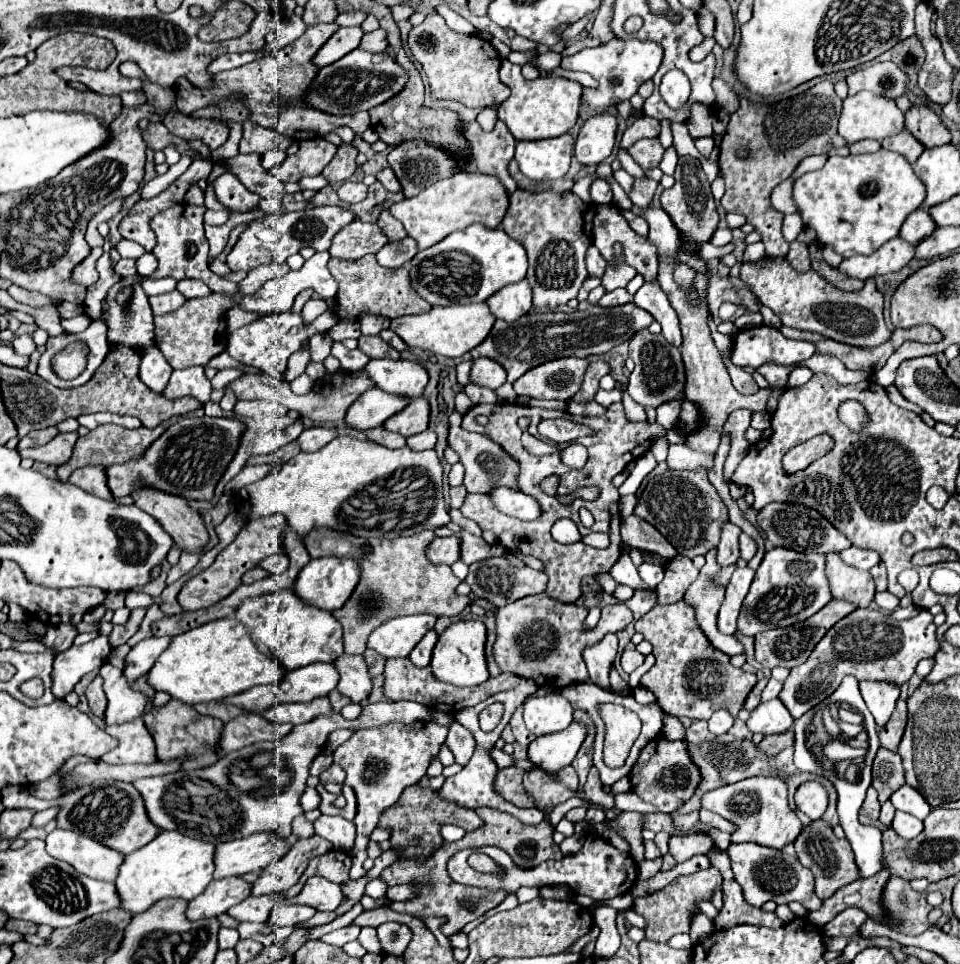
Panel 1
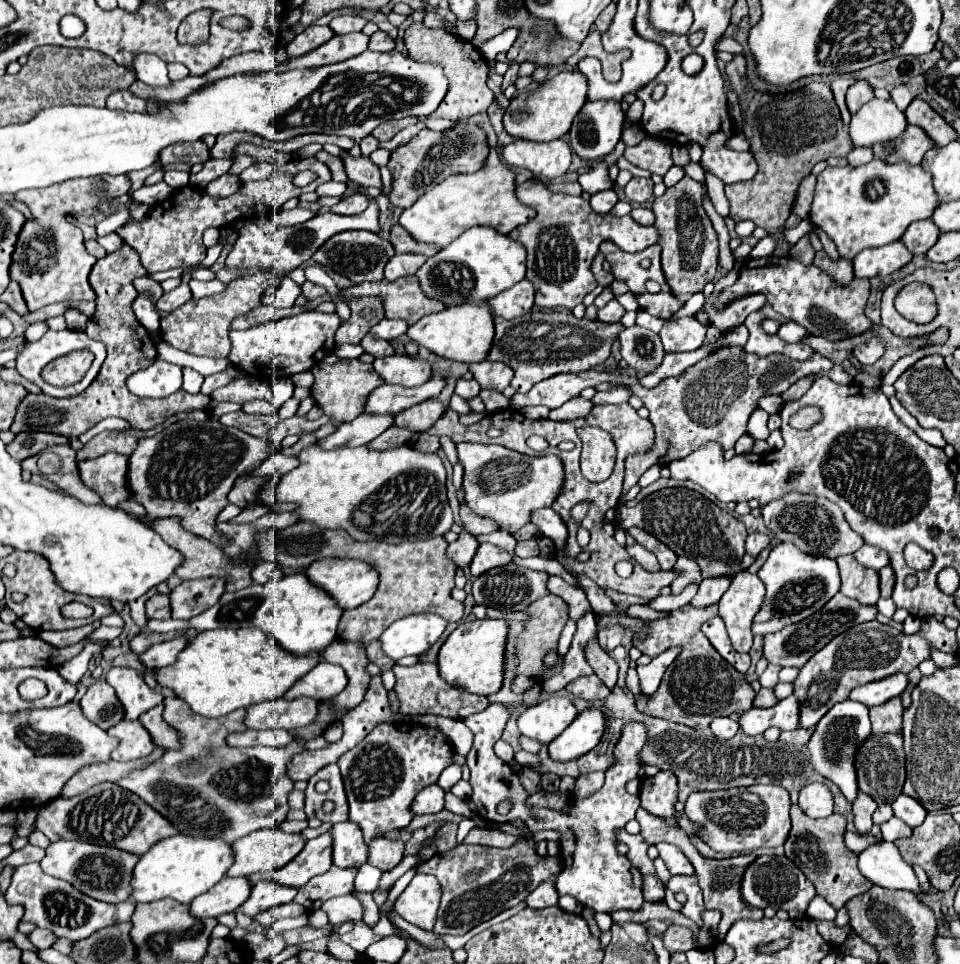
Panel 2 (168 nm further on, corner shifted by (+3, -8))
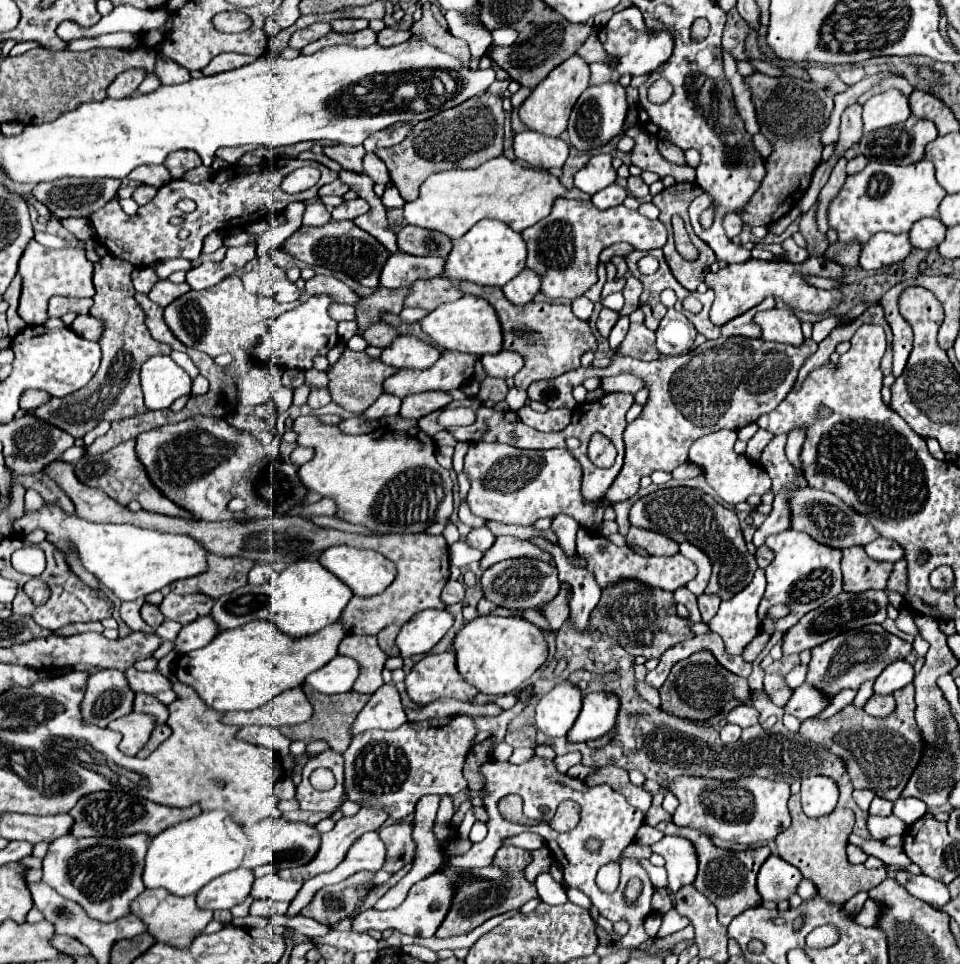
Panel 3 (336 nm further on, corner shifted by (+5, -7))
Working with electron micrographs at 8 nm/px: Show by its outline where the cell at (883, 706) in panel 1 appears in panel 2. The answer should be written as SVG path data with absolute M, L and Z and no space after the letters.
M892 676L892 680L880 680L880 682L872 682L872 684L854 688L850 692L850 700L862 702L864 706L874 708L874 706L888 702L894 696L900 696L904 692L906 684L908 684L906 676Z

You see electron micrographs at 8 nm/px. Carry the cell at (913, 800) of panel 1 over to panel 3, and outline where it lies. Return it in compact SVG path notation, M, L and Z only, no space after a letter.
M900 797L894 803L894 815L898 819L902 819L906 825L916 823L920 817L926 815L926 803L920 801L920 799L904 799L904 797Z

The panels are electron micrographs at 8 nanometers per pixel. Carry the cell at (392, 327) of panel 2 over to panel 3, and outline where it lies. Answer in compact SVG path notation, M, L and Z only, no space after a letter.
M406 307L406 309L400 313L402 321L406 321L406 323L420 321L420 319L424 319L424 315L428 315L428 311L424 311L424 309L410 309L410 307Z

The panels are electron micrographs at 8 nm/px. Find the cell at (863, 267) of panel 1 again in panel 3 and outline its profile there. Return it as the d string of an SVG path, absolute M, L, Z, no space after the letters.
M878 233L864 247L860 255L860 267L866 271L878 271L894 263L904 261L912 251L908 233Z

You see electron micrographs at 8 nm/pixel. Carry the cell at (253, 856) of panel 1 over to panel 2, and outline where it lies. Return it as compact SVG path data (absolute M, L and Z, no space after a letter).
M280 828L256 830L232 844L234 862L226 870L226 876L250 876L254 872L270 872L270 870L282 868L304 848L304 844L306 844L306 840L300 834L286 834Z

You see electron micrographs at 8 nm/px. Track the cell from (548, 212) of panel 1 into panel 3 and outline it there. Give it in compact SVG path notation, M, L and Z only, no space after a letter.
M558 199L552 207L550 217L522 231L522 237L528 245L526 267L540 275L542 293L548 299L574 301L576 297L582 297L598 281L598 255L606 247L626 241L640 251L658 249L666 245L666 227L658 219L646 219L638 211L626 209L624 205L600 211L592 205L592 201Z

